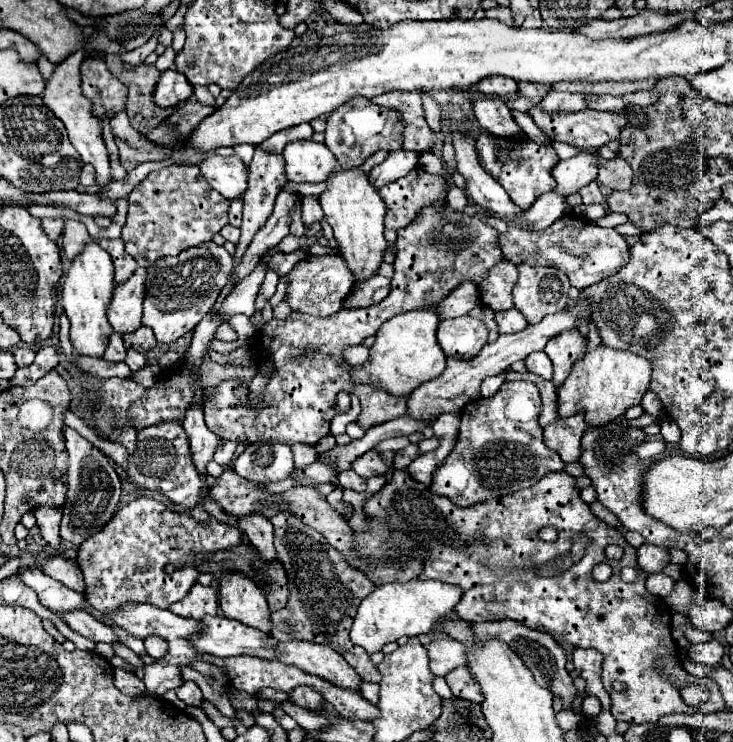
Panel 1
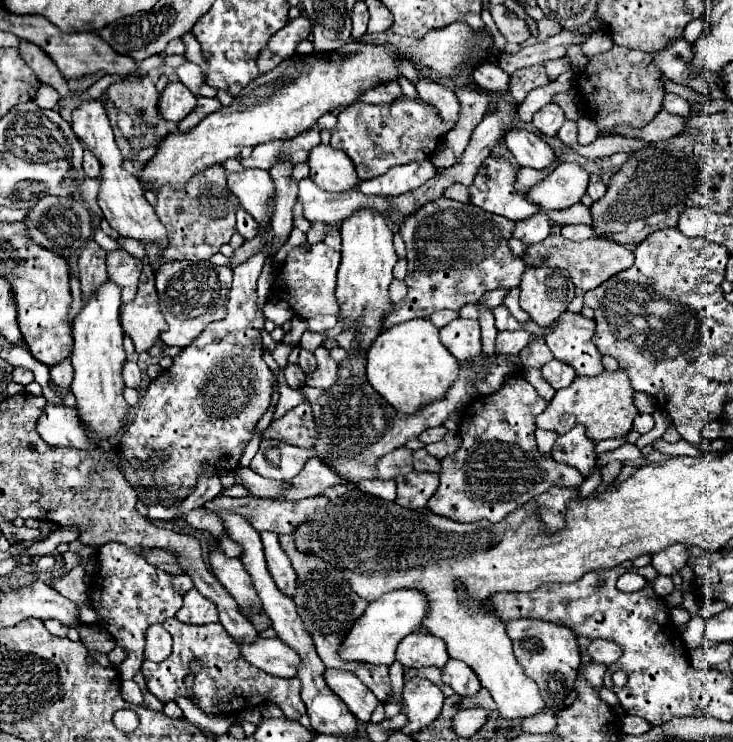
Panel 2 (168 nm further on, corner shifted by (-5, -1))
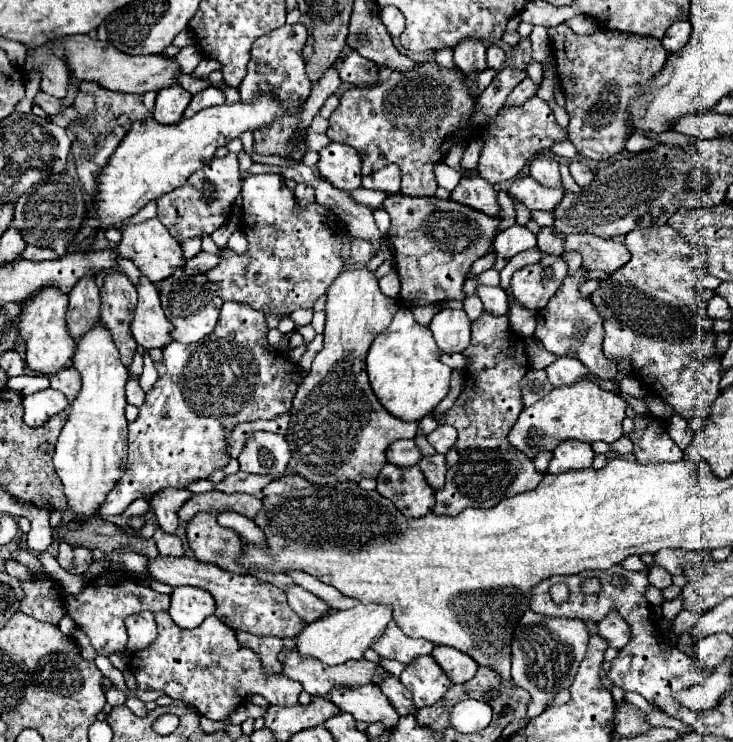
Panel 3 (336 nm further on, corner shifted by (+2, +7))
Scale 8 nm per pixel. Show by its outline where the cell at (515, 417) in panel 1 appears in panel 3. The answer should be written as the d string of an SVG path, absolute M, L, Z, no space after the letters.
M487 312L471 322L471 332L471 344L463 350L465 356L469 356L463 392L447 412L433 414L437 424L449 424L459 432L455 446L449 450L445 488L435 492L433 512L443 516L457 516L469 506L493 508L507 496L537 488L545 476L535 470L525 454L507 442L507 432L523 410L519 380L529 368L525 342L509 332L507 316L489 316Z

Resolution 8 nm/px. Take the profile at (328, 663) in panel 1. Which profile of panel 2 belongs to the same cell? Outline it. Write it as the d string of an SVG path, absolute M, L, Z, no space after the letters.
M326 668L324 680L326 680L328 688L336 696L340 696L340 700L348 706L348 710L358 720L370 720L374 708L378 706L378 700L376 700L376 696L372 696L372 692L368 692L368 688L360 682L360 678L352 676L352 672Z

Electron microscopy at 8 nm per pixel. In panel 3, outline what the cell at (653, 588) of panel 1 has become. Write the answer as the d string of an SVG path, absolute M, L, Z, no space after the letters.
M651 566L649 568L649 582L653 584L653 586L657 586L657 588L665 588L665 586L669 586L671 584L671 574L665 570L665 568L661 568L661 566Z

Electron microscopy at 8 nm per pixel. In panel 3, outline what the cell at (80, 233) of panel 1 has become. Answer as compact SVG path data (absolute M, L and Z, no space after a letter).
M85 276L79 284L69 292L69 308L67 308L67 330L71 338L77 342L77 336L85 334L99 318L99 288L93 278Z

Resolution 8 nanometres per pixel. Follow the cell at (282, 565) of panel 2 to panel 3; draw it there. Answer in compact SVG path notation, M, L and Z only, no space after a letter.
M291 586L287 590L287 600L289 606L309 624L315 622L317 618L323 618L325 612L329 612L329 604L323 602L321 598L317 598L315 594L303 590L301 586Z

